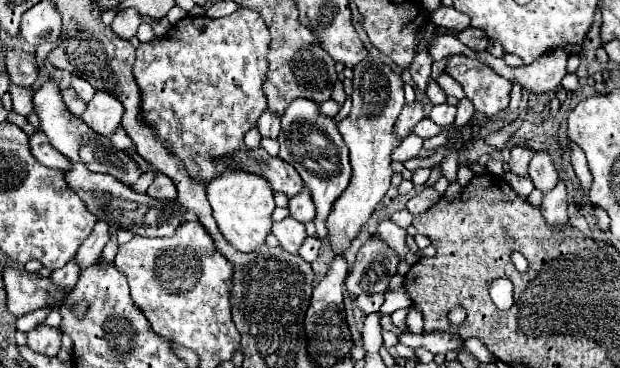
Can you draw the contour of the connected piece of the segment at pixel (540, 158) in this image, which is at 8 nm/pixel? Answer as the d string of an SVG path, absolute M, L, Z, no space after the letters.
M536 152L530 166L528 166L528 174L534 180L534 186L540 188L544 194L554 188L554 184L558 182L558 172L554 168L552 156L548 152Z

